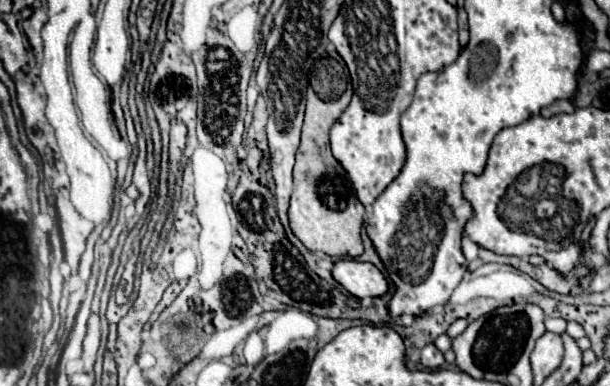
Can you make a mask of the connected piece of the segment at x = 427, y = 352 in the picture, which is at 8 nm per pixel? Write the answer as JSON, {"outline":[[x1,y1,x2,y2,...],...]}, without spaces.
{"outline":[[427,345,421,349,421,365,427,369,437,369,445,363,443,353,435,345]]}

